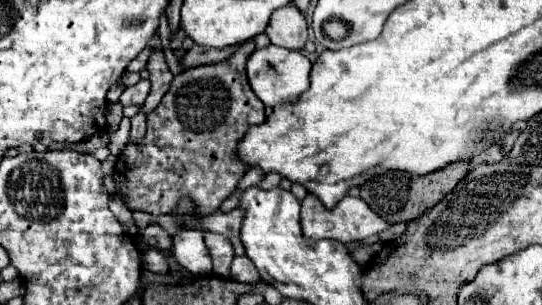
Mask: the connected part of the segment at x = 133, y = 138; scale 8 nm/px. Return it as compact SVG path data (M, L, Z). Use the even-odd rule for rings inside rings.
M138 112L136 116L132 116L132 128L130 128L130 142L140 142L142 136L146 132L146 116L142 112Z

